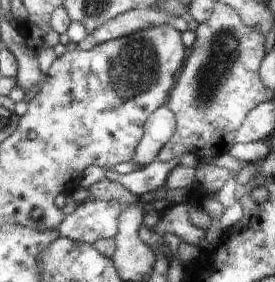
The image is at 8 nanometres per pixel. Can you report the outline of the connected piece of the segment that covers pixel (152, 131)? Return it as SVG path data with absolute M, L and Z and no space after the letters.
M166 104L149 115L145 123L144 140L130 160L135 164L136 170L147 167L157 158L158 152L169 142L175 129L175 117Z

